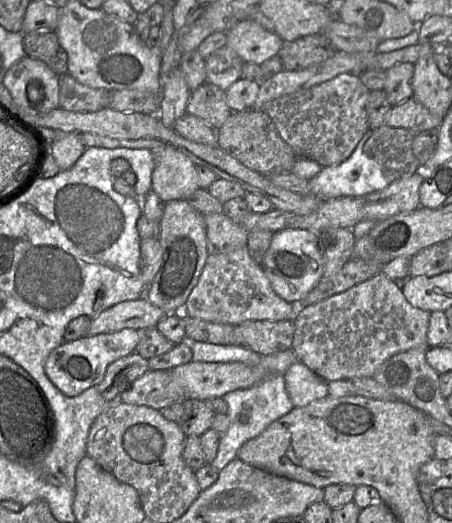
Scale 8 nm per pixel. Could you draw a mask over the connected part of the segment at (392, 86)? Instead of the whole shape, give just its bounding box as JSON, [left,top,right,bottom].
[384,63,414,106]

